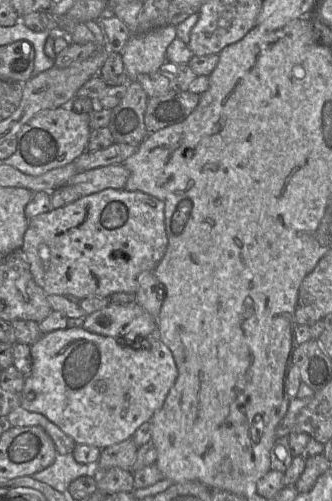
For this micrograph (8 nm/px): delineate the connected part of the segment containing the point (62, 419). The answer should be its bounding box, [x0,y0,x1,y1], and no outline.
[20,327,178,450]

